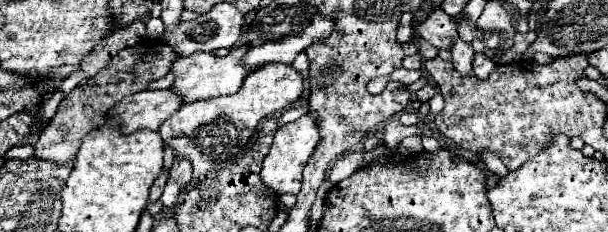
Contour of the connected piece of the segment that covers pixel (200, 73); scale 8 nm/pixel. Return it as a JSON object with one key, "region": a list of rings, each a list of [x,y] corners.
{"region":[[[238,46],[238,48],[232,48],[228,56],[220,58],[220,56],[214,56],[210,52],[194,52],[192,56],[186,56],[186,58],[178,58],[174,62],[174,86],[172,90],[180,90],[184,94],[184,104],[188,102],[198,102],[198,100],[210,100],[210,98],[216,98],[216,96],[228,96],[228,94],[236,94],[244,82],[244,78],[254,72],[256,68],[260,66],[246,66],[242,62],[242,56],[248,52],[246,46]]]}

